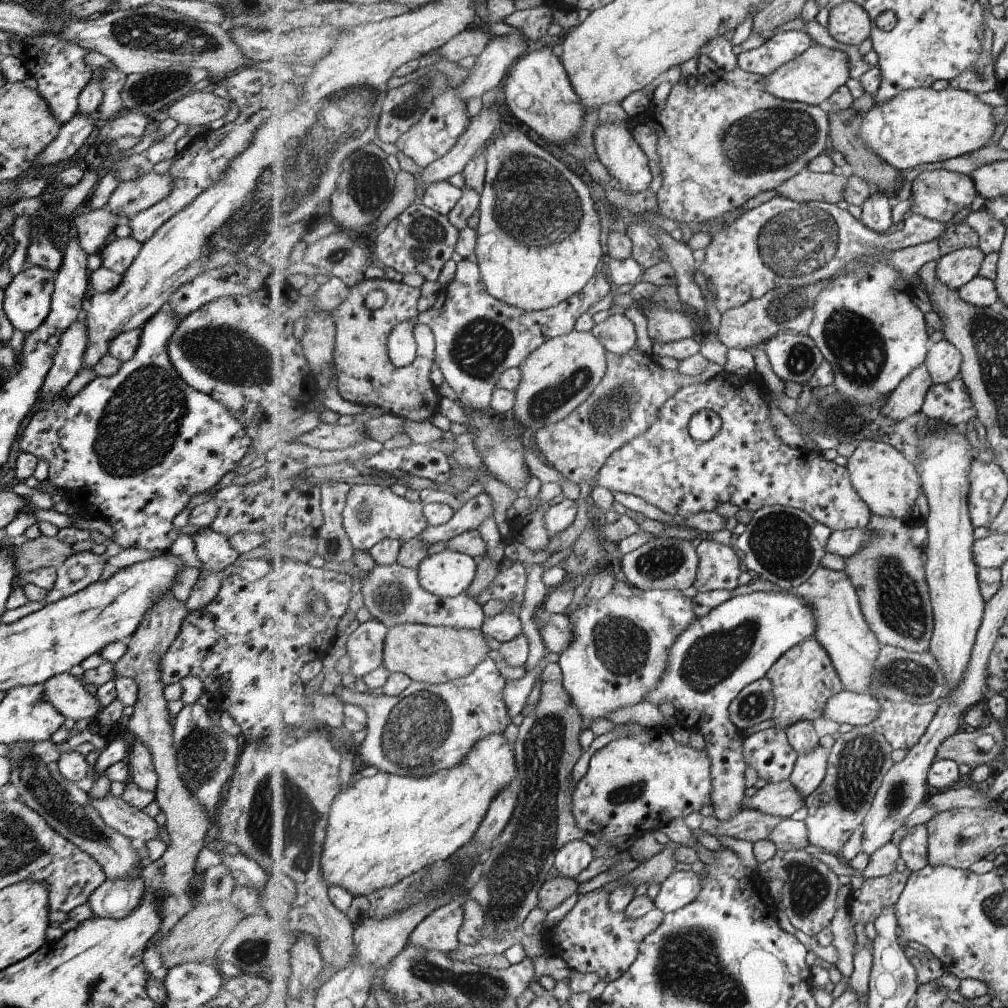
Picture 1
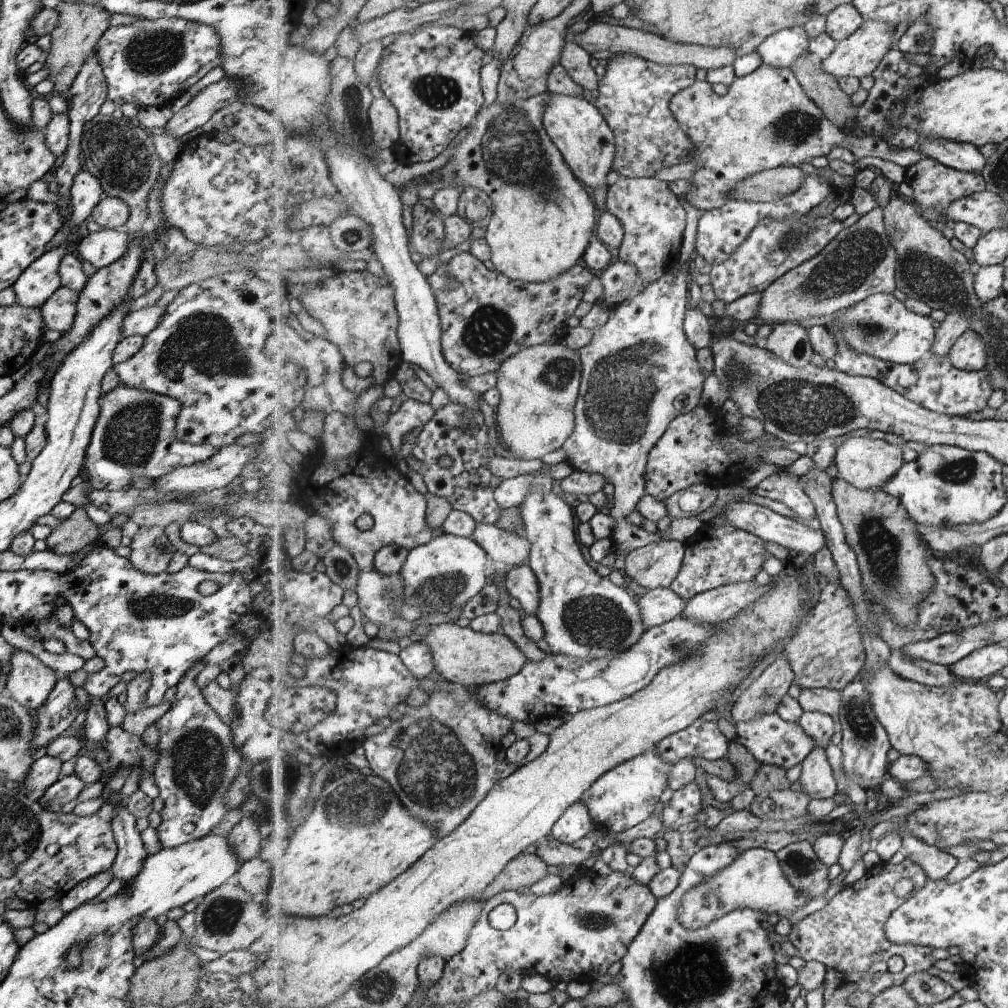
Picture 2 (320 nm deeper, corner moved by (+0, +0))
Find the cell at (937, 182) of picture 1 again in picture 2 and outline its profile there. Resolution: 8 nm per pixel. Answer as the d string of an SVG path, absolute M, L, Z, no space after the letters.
M923 157L923 159L907 167L903 180L904 189L913 195L914 202L920 210L935 209L942 213L957 199L985 191L987 188L985 177L981 173L958 171L931 157Z

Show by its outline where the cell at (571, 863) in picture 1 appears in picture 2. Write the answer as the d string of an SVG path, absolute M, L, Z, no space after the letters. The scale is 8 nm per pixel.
M579 801L572 804L561 818L558 818L552 830L552 836L571 844L589 836L592 828L594 828L594 819L588 806Z

